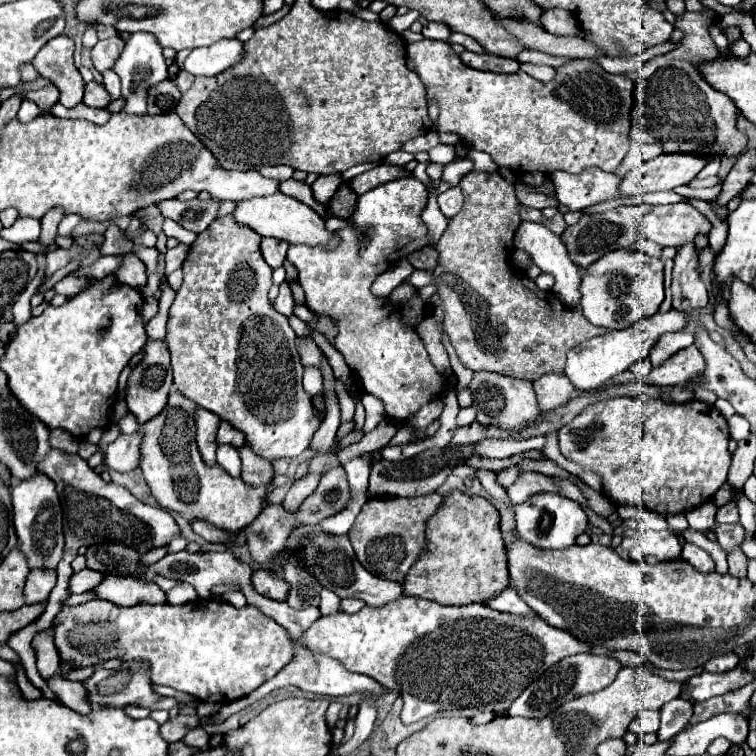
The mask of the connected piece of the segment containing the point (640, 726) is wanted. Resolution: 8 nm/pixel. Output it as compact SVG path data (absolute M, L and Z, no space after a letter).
M644 710L628 726L628 730L634 732L636 736L658 732L658 728L660 728L660 710Z

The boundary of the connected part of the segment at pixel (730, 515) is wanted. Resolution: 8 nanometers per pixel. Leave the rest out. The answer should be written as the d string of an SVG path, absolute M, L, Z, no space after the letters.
M734 498L730 504L726 504L726 506L718 508L718 512L716 512L716 522L728 522L728 524L732 524L732 522L738 522L736 498Z

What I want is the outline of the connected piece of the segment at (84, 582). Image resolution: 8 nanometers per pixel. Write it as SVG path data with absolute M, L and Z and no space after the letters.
M80 570L80 572L74 572L72 574L72 580L68 582L68 592L70 594L82 594L82 592L88 592L92 588L96 588L100 582L102 582L104 574L100 572L94 572L94 570Z

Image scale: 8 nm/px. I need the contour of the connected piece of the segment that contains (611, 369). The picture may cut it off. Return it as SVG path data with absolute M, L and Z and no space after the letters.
M672 308L666 314L656 312L654 316L648 316L648 320L640 320L632 328L614 330L614 332L606 332L604 336L596 336L588 342L586 348L568 352L566 376L570 378L570 382L578 390L596 390L602 384L606 384L608 380L612 380L616 374L628 370L634 362L638 362L642 358L648 358L652 346L656 344L656 340L662 334L666 334L666 332L680 332L686 326L686 322L688 322L688 316L684 312Z

